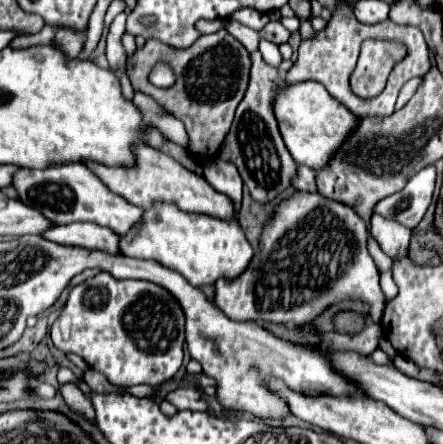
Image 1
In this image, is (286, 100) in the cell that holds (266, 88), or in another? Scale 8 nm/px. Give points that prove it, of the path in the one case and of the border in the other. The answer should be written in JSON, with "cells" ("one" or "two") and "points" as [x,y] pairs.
{"cells":"two","points":[[286,85],[277,94],[274,111],[276,112],[281,136],[287,145],[287,150],[289,150],[291,156],[293,156],[295,162],[300,167]]}

